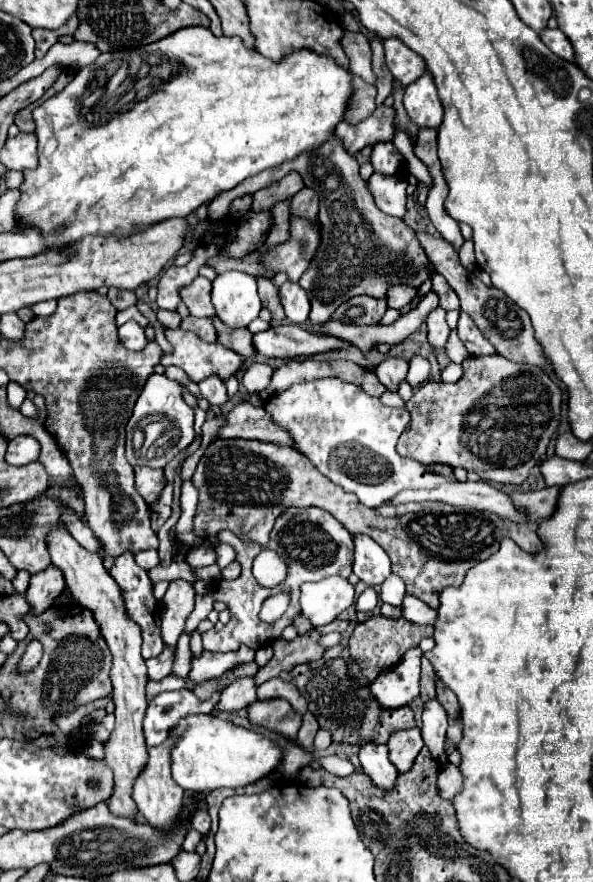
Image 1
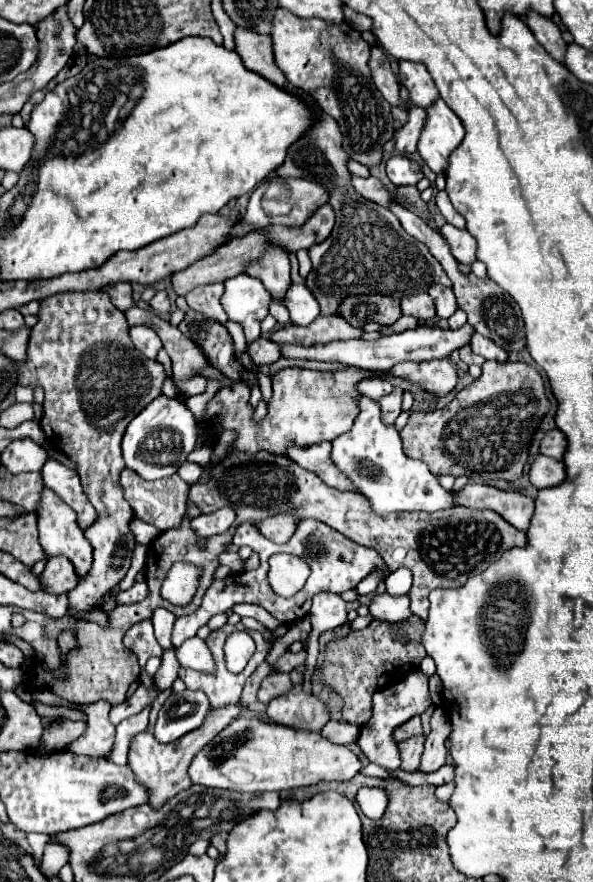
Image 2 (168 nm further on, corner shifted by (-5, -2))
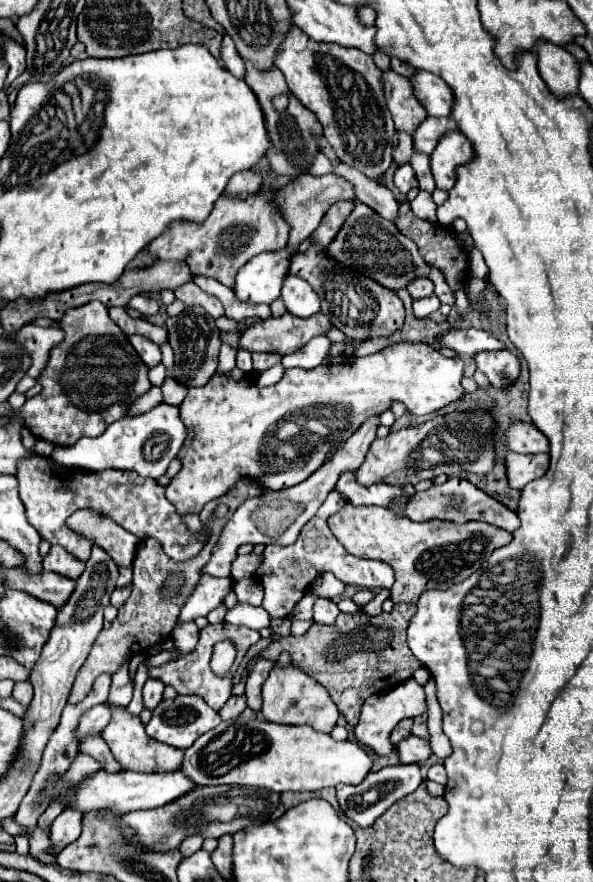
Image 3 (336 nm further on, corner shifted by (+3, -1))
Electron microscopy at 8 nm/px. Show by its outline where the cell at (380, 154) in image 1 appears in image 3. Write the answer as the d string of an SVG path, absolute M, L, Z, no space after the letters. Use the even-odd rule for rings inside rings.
M400 165L396 171L394 171L394 185L402 191L402 193L408 193L412 187L418 185L416 181L416 173L412 169L412 165Z

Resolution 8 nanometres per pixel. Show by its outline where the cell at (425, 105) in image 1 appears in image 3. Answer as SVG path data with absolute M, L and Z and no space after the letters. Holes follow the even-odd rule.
M448 131L438 139L438 145L434 147L430 155L430 167L438 189L448 191L456 181L456 167L464 165L472 159L472 143L458 131Z

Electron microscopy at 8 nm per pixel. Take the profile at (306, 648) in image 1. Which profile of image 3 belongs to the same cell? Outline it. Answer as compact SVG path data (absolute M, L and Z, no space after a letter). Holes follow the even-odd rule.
M232 695L218 713L222 719L236 719L244 709L246 709L246 695Z

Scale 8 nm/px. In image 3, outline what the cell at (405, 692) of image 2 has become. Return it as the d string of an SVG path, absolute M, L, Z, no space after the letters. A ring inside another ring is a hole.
M414 679L398 683L394 689L386 693L374 693L370 695L364 705L362 705L362 715L358 725L354 727L354 735L360 745L370 747L378 757L388 757L394 751L394 745L390 743L390 733L392 729L406 717L416 717L426 711L426 701L424 701L424 689L418 685Z

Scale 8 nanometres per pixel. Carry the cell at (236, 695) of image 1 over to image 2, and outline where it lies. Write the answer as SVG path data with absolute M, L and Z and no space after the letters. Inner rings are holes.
M234 704L234 706L226 706L226 710L212 710L210 718L206 718L204 726L198 728L196 732L190 732L186 736L182 736L178 742L172 744L162 744L154 738L154 734L150 730L136 734L130 740L130 750L128 750L128 766L134 770L138 782L142 782L144 786L150 786L150 806L158 808L162 806L166 800L174 798L174 794L178 794L180 790L186 790L192 786L192 780L188 776L188 766L192 762L192 758L216 736L220 734L222 728L226 728L230 724L230 720L234 720L236 716L240 716L244 710Z

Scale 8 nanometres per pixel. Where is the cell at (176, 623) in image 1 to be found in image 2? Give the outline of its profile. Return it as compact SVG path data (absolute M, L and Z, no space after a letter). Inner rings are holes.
M174 648L164 652L162 654L162 666L158 668L156 676L154 676L154 684L160 692L172 688L172 682L178 678L178 660L176 660L176 654L174 654Z

